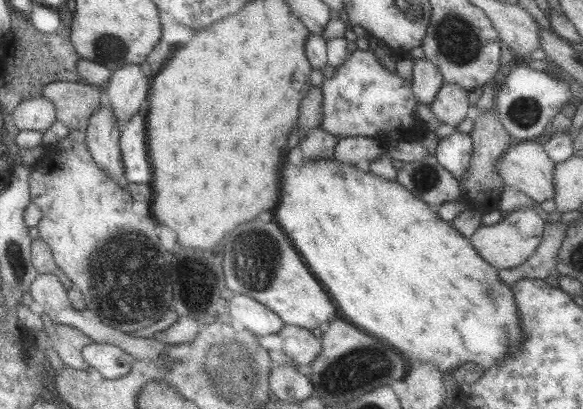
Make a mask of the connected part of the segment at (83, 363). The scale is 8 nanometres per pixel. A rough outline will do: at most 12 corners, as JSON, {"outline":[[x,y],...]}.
{"outline":[[41,314],[43,330],[62,363],[88,369],[81,349],[94,342],[75,327]]}

